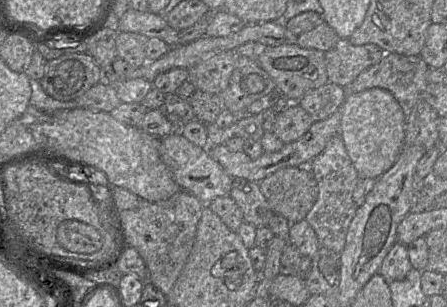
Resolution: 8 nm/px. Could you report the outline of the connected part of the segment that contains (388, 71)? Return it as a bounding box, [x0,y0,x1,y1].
[345,53,430,118]

